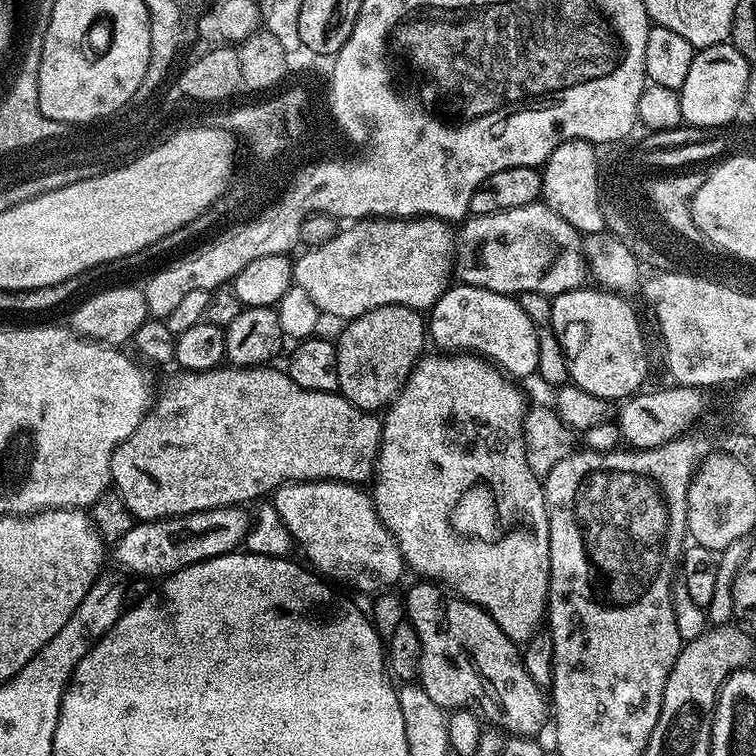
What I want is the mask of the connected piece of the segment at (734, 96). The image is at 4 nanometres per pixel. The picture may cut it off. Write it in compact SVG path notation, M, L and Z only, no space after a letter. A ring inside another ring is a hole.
M731 42L699 49L690 62L690 70L686 73L686 82L682 82L682 86L678 89L682 102L684 124L694 128L723 128L731 125L738 114L738 106L743 105L749 71L750 62Z

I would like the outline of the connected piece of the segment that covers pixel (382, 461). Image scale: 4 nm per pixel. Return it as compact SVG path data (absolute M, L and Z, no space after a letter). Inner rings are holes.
M472 354L425 355L404 383L404 389L396 395L390 407L383 413L384 436L380 440L378 475L375 477L376 513L383 521L404 555L404 563L417 572L417 577L427 578L447 586L455 595L477 604L483 612L506 634L506 638L517 646L524 646L541 631L548 607L548 583L550 574L550 534L548 533L548 511L544 505L544 485L541 477L530 470L524 449L524 396L515 388L513 381L494 364Z

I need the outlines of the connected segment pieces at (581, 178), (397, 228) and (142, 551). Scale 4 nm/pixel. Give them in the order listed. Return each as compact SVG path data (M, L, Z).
M561 140L550 154L550 158L544 161L542 175L544 177L542 200L550 210L554 210L562 218L566 218L566 222L570 222L570 226L574 226L581 234L605 231L602 210L596 205L596 179L592 172L592 152L588 152L588 148L584 148L584 140Z
M369 218L345 228L348 229L345 232L344 229L337 231L336 236L330 238L330 242L326 242L322 246L317 248L305 247L303 249L304 253L298 258L295 257L292 266L294 283L302 286L302 290L306 290L306 294L310 294L310 298L314 298L314 306L318 306L325 317L337 316L340 322L347 322L366 314L370 310L374 310L378 306L390 306L391 304L401 304L407 308L417 310L428 310L438 302L440 295L450 287L450 281L454 276L454 232L453 229L452 232L448 229L451 227L445 221L431 218Z
M233 506L204 510L186 516L176 516L171 520L146 520L133 523L132 528L127 530L126 534L122 535L121 540L114 544L110 552L111 559L113 556L116 559L117 566L132 572L130 574L133 577L163 578L171 576L172 573L191 564L197 564L215 556L225 556L228 552L237 551L243 545L250 525L249 513L246 514L244 511L243 507Z

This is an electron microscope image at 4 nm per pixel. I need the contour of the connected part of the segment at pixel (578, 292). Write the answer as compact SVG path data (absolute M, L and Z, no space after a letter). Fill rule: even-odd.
M581 286L551 297L550 327L560 338L571 383L586 390L586 394L594 394L603 400L623 402L645 387L644 379L648 376L648 344L644 341L644 332L640 329L640 320L636 317L635 310L624 301L627 299L623 295L601 290L596 286L588 287Z

